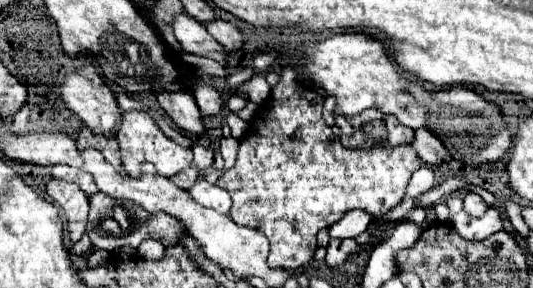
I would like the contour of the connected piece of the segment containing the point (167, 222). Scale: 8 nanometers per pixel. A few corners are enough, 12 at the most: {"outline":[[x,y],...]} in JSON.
{"outline":[[106,194],[90,196],[94,248],[178,244],[184,226]]}

